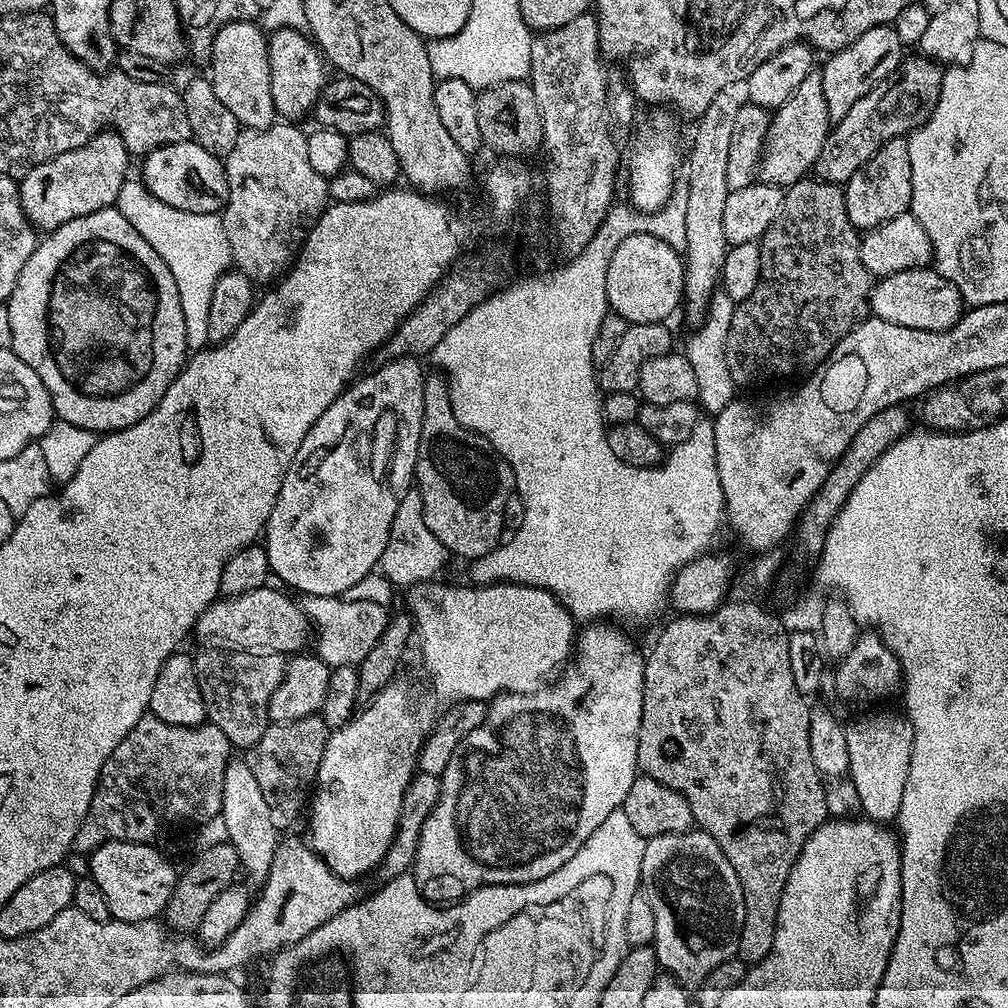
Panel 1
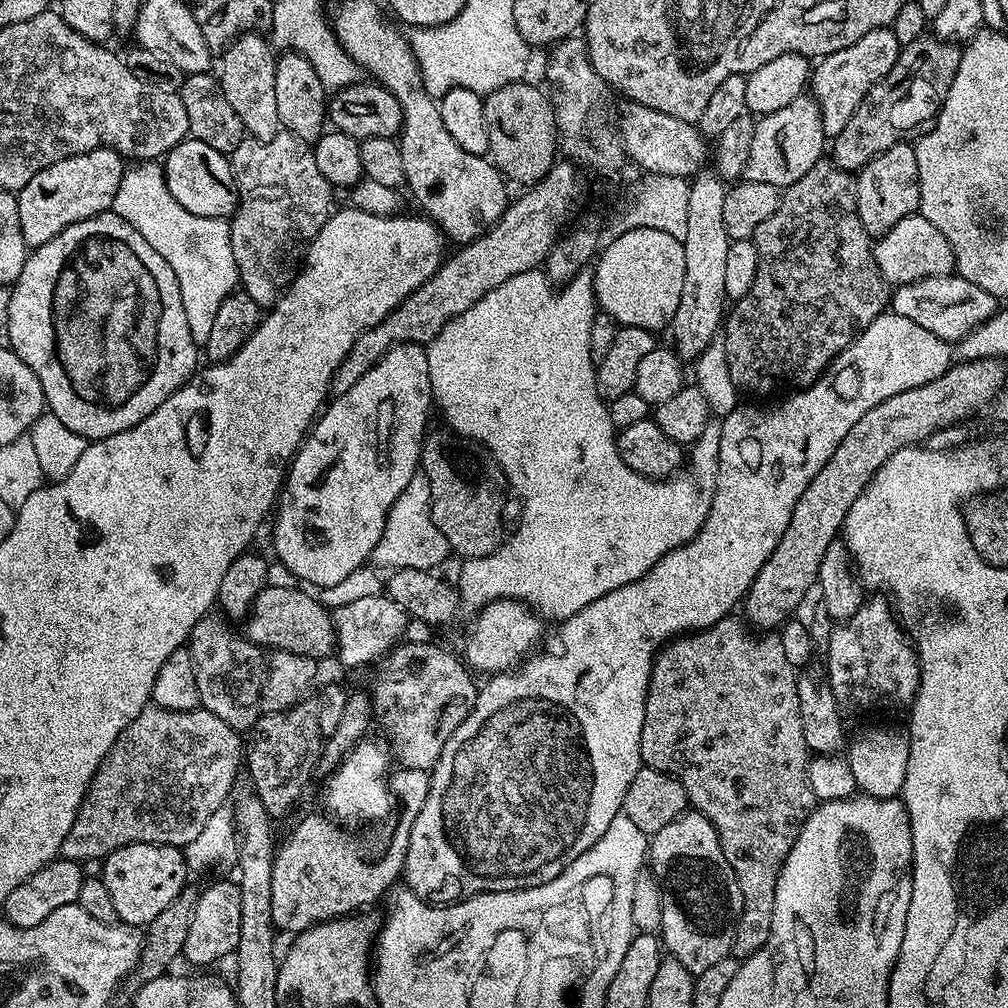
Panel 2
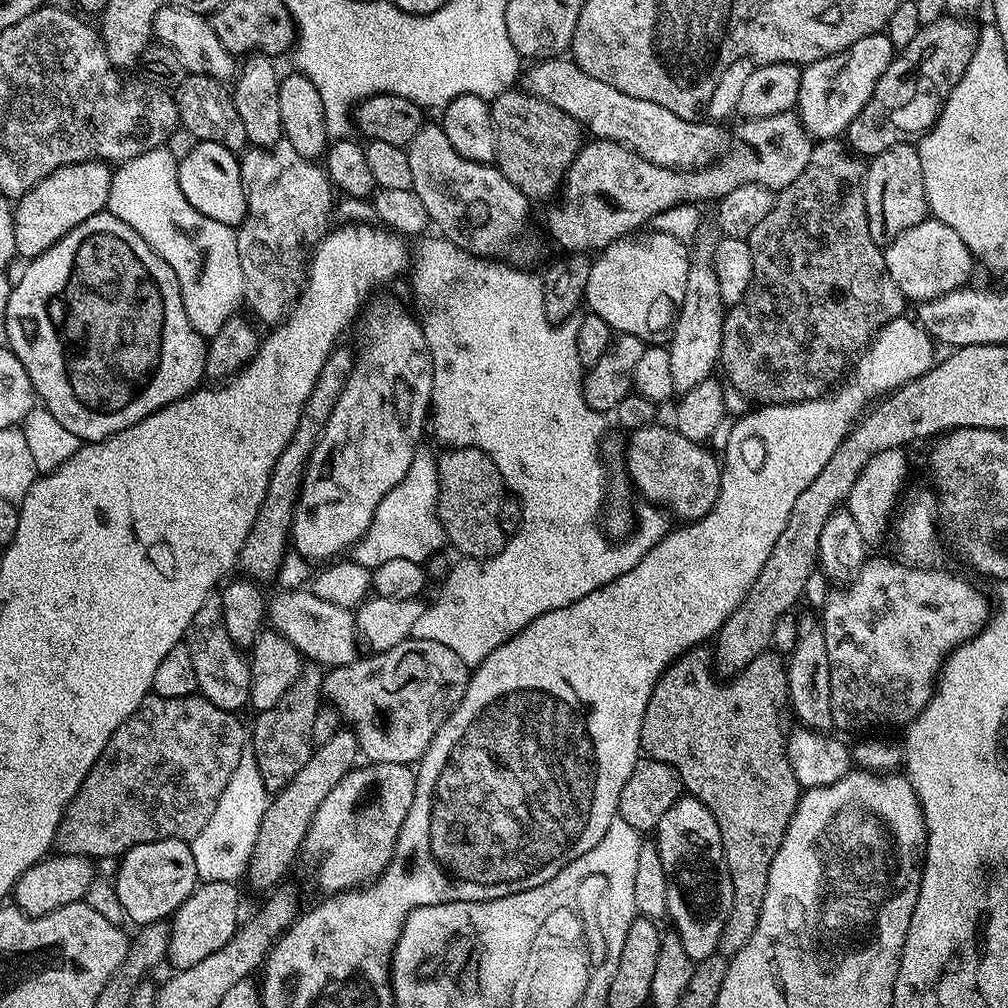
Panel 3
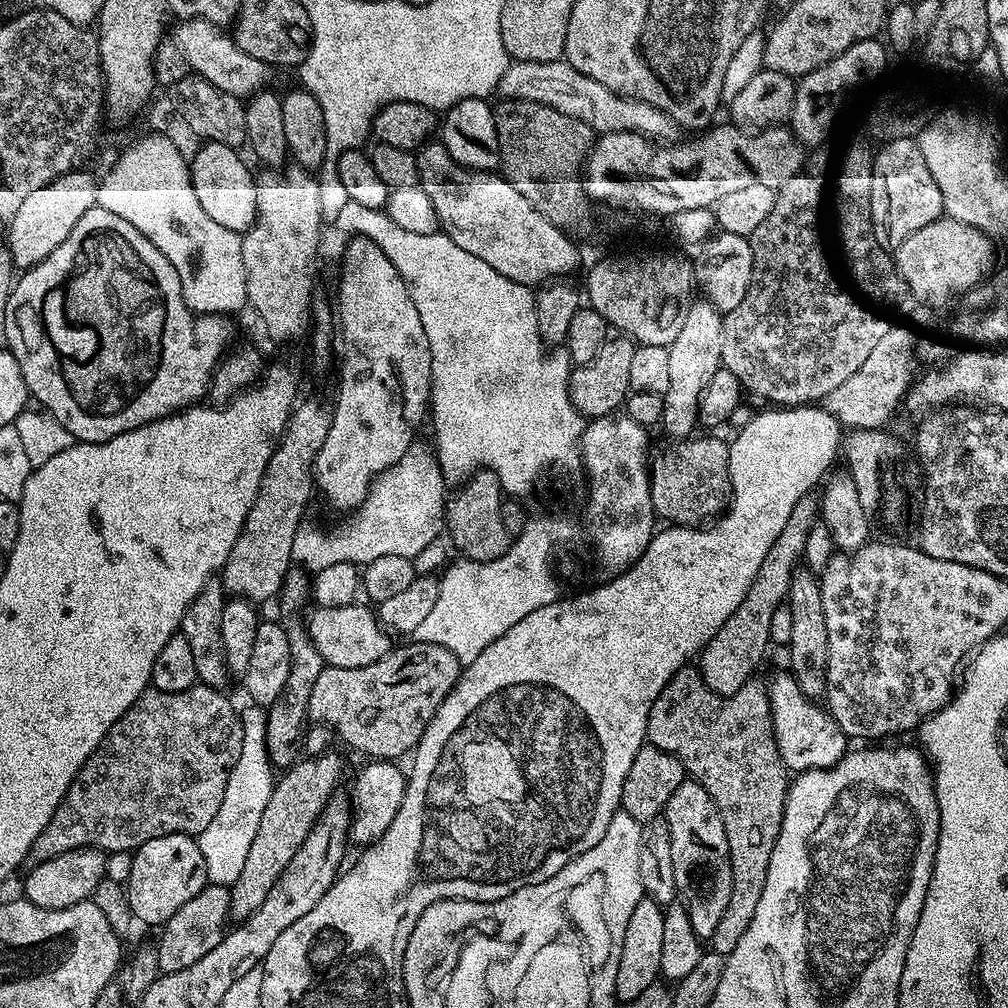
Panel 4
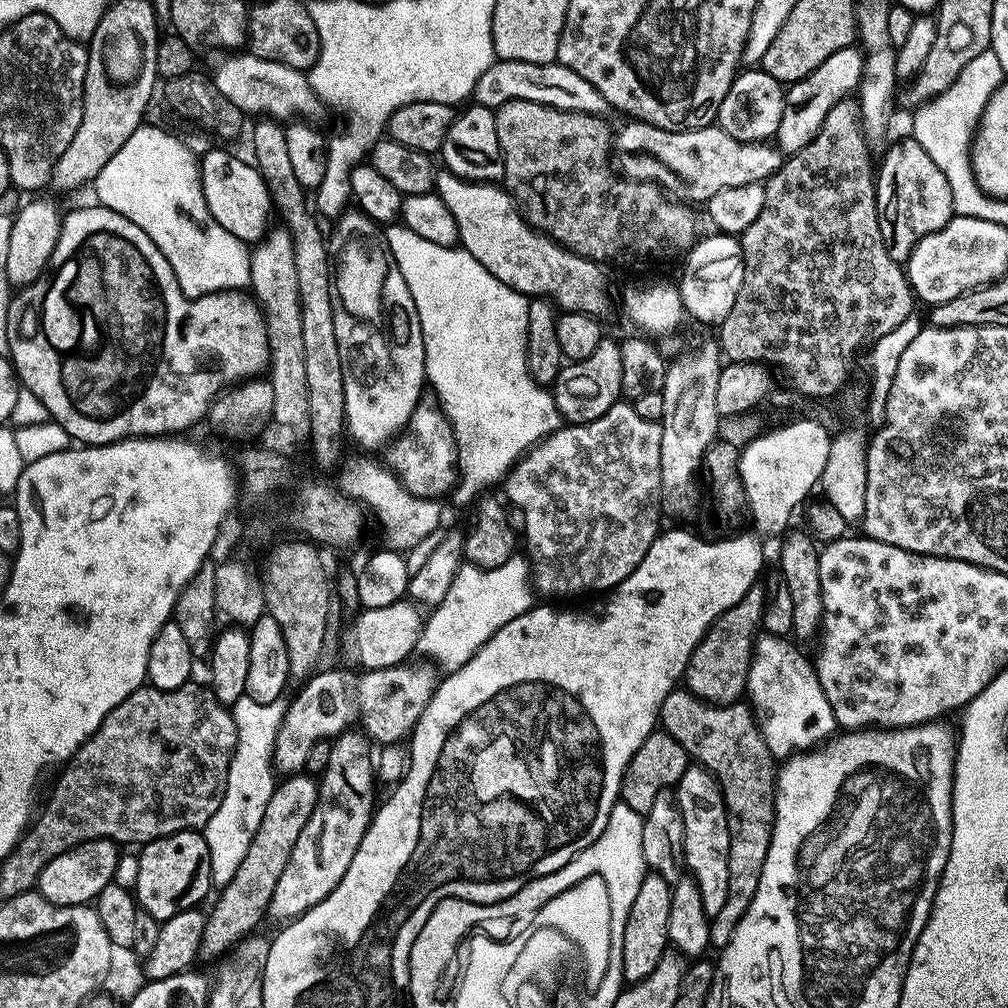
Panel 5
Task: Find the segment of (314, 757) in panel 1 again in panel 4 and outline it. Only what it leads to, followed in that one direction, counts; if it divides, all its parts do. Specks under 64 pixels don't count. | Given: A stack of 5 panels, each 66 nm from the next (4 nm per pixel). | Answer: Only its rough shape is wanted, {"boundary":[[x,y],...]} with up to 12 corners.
{"boundary":[[303,623],[287,625],[290,675],[267,705],[273,769],[301,755],[310,693],[326,667]]}

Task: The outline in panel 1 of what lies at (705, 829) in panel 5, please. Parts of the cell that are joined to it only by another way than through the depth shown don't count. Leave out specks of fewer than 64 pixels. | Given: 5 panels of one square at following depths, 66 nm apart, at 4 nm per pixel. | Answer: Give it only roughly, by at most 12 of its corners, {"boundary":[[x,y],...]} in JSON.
{"boundary":[[703,830],[644,841],[656,963],[695,990],[738,953],[744,895]]}

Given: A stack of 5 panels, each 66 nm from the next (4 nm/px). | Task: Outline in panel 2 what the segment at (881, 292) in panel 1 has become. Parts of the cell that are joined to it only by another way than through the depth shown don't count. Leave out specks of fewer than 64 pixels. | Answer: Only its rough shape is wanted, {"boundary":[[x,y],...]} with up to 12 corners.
{"boundary":[[958,274],[897,285],[890,308],[959,342],[998,300]]}

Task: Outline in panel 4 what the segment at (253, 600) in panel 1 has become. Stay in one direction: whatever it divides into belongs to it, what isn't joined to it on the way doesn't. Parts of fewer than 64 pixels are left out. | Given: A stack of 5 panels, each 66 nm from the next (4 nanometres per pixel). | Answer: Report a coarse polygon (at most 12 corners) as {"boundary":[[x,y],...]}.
{"boundary":[[360,602],[313,607],[310,642],[329,668],[378,662],[389,633]]}

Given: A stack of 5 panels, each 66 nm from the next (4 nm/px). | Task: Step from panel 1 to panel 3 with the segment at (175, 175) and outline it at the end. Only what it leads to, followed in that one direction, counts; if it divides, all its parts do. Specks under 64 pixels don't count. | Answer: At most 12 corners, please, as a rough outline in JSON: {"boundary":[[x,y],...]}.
{"boundary":[[201,140],[179,157],[186,202],[239,226],[248,209],[237,153]]}

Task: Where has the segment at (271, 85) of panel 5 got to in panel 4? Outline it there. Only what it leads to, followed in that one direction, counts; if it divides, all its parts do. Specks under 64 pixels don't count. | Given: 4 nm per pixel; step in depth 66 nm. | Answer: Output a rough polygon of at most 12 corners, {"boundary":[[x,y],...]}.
{"boundary":[[184,18],[174,33],[195,75],[251,98],[269,65],[227,31]]}

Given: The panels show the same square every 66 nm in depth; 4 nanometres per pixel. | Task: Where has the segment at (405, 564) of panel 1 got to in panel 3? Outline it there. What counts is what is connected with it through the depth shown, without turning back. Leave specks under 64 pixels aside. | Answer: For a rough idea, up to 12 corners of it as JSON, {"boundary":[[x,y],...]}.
{"boundary":[[414,450],[353,561],[420,566],[445,547],[437,453]]}

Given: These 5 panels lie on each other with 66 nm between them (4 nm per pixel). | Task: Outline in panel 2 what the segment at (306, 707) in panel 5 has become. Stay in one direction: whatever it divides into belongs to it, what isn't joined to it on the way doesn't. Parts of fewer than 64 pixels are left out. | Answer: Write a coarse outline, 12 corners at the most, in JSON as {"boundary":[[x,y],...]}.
{"boundary":[[401,642],[370,687],[399,767],[431,773],[478,684],[436,642]]}

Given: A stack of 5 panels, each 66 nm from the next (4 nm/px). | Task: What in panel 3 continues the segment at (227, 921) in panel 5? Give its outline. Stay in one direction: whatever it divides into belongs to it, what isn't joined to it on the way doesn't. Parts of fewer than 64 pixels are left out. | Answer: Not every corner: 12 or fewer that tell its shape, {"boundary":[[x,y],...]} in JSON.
{"boundary":[[352,730],[313,747],[268,801],[247,871],[272,890],[322,798],[361,755]]}

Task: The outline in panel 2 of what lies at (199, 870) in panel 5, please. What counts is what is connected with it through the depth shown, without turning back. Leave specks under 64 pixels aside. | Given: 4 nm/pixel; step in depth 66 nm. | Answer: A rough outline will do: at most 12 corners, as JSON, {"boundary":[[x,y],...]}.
{"boundary":[[122,846],[102,879],[116,919],[147,926],[189,883],[183,851]]}

